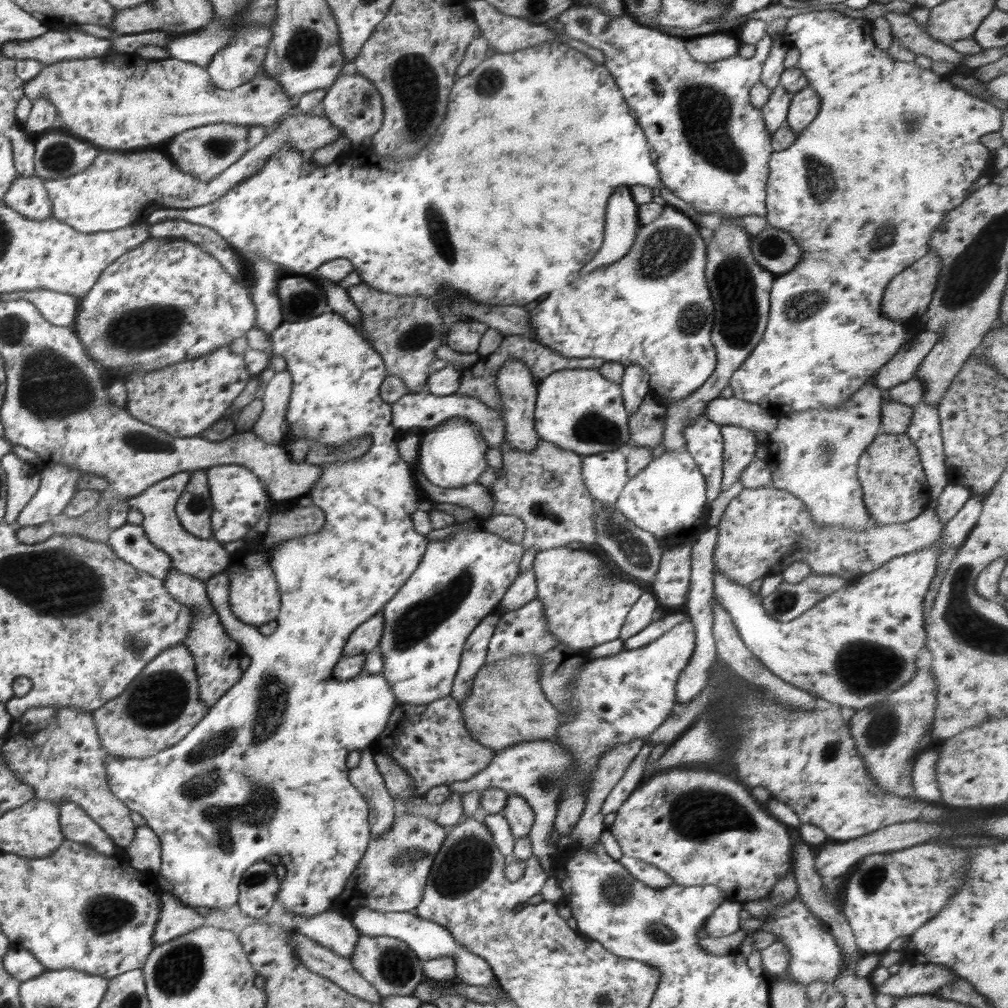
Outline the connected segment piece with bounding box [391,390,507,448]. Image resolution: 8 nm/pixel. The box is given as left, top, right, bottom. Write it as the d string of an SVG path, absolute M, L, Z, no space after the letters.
M424 390L420 393L406 393L391 404L393 425L402 433L418 426L420 428L434 428L446 422L449 418L465 418L479 428L479 433L487 446L499 446L506 440L505 420L500 410L488 408L483 402L471 396L462 396L457 392L451 395L435 395Z

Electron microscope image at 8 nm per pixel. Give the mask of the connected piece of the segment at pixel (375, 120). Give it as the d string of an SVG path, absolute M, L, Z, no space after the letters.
M358 73L342 75L326 88L325 97L321 100L324 104L324 116L343 132L346 139L350 139L352 146L360 146L372 139L378 133L383 123L383 100L376 85Z

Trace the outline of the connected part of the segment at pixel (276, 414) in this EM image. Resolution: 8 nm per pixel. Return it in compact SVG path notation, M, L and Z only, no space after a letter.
M287 370L275 372L265 387L263 410L252 431L264 442L278 445L285 434L285 414L292 390L292 377Z

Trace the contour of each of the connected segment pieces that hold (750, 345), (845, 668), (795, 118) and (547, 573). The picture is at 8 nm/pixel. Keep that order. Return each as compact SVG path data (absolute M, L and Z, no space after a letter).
M714 213L723 218L723 224L714 230L712 240L706 245L705 276L715 308L711 341L717 352L717 365L712 376L698 390L667 406L662 443L666 451L671 453L685 450L683 432L696 417L704 414L706 405L718 398L720 392L729 385L734 371L742 366L742 362L760 342L769 319L770 289L776 275L754 260L754 255L750 252L750 234L743 226L743 217Z
M970 493L970 497L968 498L968 501L965 502L964 507L962 507L962 509L944 525L941 537L938 538L938 541L936 541L932 547L922 549L922 551L914 551L909 554L898 556L892 560L889 560L880 568L877 568L868 574L858 576L854 580L849 581L844 588L833 592L829 597L826 597L818 604L815 604L812 608L809 608L805 614L798 616L798 618L794 618L794 620L790 620L788 623L777 622L774 620L774 618L771 618L764 611L764 607L761 603L761 597L759 597L756 593L753 593L749 587L739 585L737 582L734 582L724 573L713 572L713 592L715 592L715 596L717 596L717 600L719 600L719 604L723 606L724 611L726 611L726 613L732 617L732 623L734 623L734 627L736 627L736 630L739 632L740 638L746 645L746 648L748 648L748 650L750 650L750 652L754 654L754 656L758 658L758 660L772 674L774 674L775 677L781 678L784 682L797 686L799 689L805 690L806 692L814 695L818 698L821 705L826 706L834 703L835 705L840 705L847 712L853 711L855 709L870 708L872 705L882 702L882 700L884 700L886 697L889 697L890 693L900 689L901 686L905 685L908 681L911 681L911 678L917 669L916 654L920 652L920 648L923 647L927 636L925 629L923 600L927 590L931 586L931 580L935 575L937 558L940 556L940 554L944 554L944 552L946 552L946 548L956 547L958 549L962 547L962 544L966 541L966 537L968 534L970 534L972 528L976 526L976 522L978 521L978 518L982 512L984 500L986 500L986 497L982 497L980 494L974 495L974 493Z
M810 86L793 93L785 120L786 125L799 134L816 118L820 103L820 97Z
M567 546L536 554L532 567L537 580L537 598L545 604L547 630L571 649L590 650L616 640L632 605L644 592L632 582L612 579L616 576L604 565L598 556Z

